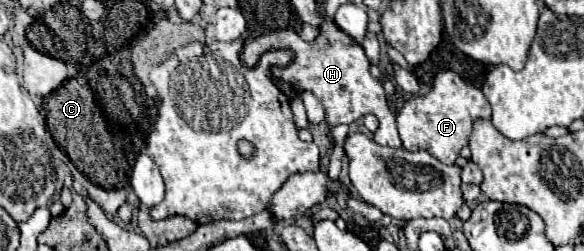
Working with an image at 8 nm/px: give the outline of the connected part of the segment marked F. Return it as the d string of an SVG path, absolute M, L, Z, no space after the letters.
M447 70L435 76L435 84L427 94L417 94L405 100L403 108L397 112L397 128L405 150L429 150L443 164L453 164L461 148L467 144L473 120L489 116L491 106L485 100L483 92L459 78L455 72Z

